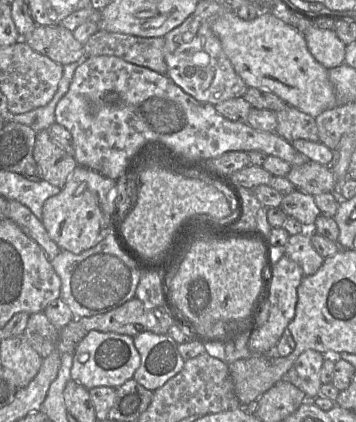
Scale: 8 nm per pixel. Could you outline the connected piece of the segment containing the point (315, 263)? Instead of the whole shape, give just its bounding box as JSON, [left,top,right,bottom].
[279,230,324,276]

